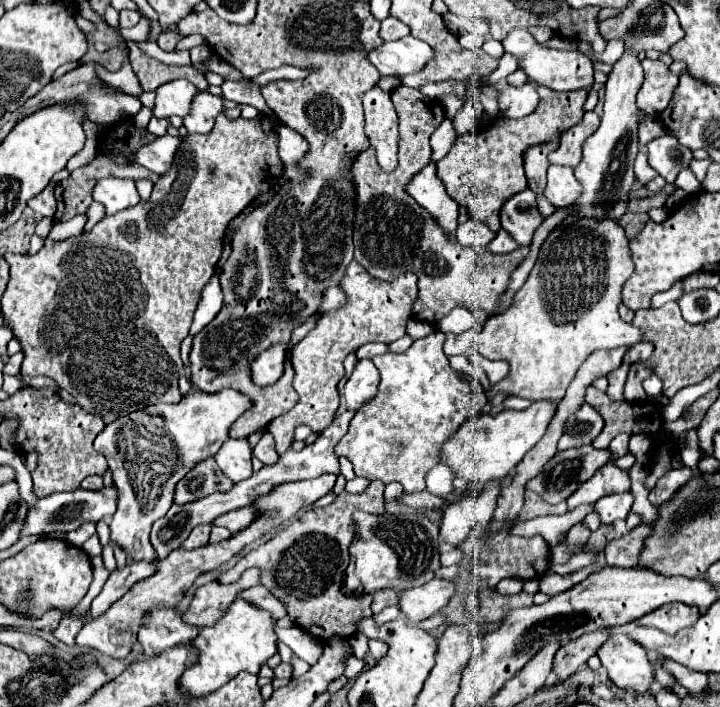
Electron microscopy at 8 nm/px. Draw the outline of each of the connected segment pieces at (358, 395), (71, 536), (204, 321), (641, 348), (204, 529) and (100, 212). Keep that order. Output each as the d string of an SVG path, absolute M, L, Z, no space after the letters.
M358 359L352 375L346 379L344 385L344 399L346 405L356 411L360 405L368 403L376 395L378 387L378 369L368 359Z
M82 523L76 531L68 533L66 541L68 541L68 543L72 543L72 545L76 545L78 549L82 549L84 541L86 541L90 535L92 535L92 523Z
M212 277L208 281L208 285L202 289L202 297L198 303L198 309L194 313L194 323L190 329L190 335L196 335L198 331L202 331L222 309L222 291L220 291L220 283L218 277Z
M640 343L640 345L632 345L626 351L626 361L632 365L634 359L646 359L652 353L652 343Z
M196 525L190 533L190 537L184 541L184 549L196 549L196 547L204 547L208 545L208 535L210 535L210 527L212 525Z
M94 201L94 203L86 209L86 215L88 215L88 227L86 227L86 231L90 231L106 213L104 213L104 207Z

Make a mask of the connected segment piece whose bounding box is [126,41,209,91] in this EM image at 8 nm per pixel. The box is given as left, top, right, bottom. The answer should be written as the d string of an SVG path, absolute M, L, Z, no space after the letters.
M126 41L126 45L130 49L132 71L138 77L138 83L144 91L154 91L160 83L168 83L174 79L188 79L200 91L205 91L208 88L209 84L205 76L192 65L186 67L164 65L152 57L148 57L134 41Z

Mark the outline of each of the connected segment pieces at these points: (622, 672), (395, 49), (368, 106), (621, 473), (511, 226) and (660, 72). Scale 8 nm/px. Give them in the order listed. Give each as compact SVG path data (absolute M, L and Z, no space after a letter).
M612 633L598 649L598 657L618 687L646 691L654 683L654 669L646 649L622 633Z
M412 35L394 43L384 43L368 53L368 61L380 71L380 75L408 75L420 71L428 59L432 59L432 49Z
M372 87L364 97L366 135L370 147L376 147L376 157L382 170L390 173L396 167L396 111L390 93Z
M608 463L600 471L596 471L596 475L592 479L582 483L574 491L574 495L570 495L566 499L566 503L568 503L568 509L574 509L580 503L596 503L604 495L612 495L612 493L620 493L620 491L628 491L628 489L630 489L628 471L618 469L614 463Z
M530 189L512 195L500 209L502 229L506 229L518 245L528 245L534 231L544 221L536 209L536 195Z
M642 61L644 67L644 85L638 93L638 107L646 115L656 115L664 111L670 103L670 95L674 85L678 83L678 75L674 75L662 61Z

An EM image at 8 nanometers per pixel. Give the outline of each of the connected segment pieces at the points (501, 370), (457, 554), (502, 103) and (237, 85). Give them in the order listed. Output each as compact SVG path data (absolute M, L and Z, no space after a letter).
M476 353L470 355L470 361L486 371L492 385L496 385L498 381L502 381L508 375L508 363L504 363L504 361L490 361L490 359L484 359L484 357L476 355Z
M455 548L447 553L440 553L440 563L442 567L458 564L463 559L463 553L459 548Z
M528 83L524 87L508 87L502 91L498 97L498 107L500 113L498 117L508 117L508 119L520 119L530 115L538 105L538 93L536 85Z
M250 79L226 81L222 85L222 91L224 91L224 99L228 99L228 101L234 101L238 105L252 105L260 113L268 116L273 115L260 93L260 88Z

